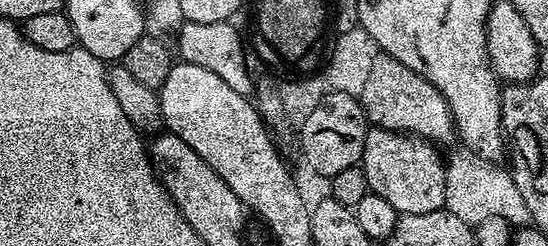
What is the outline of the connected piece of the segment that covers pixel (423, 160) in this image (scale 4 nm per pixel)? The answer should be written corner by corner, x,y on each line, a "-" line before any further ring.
373,126
364,138
362,160
369,192
382,197
389,205
394,205
400,215
445,210
447,166
440,151
439,146
419,135

